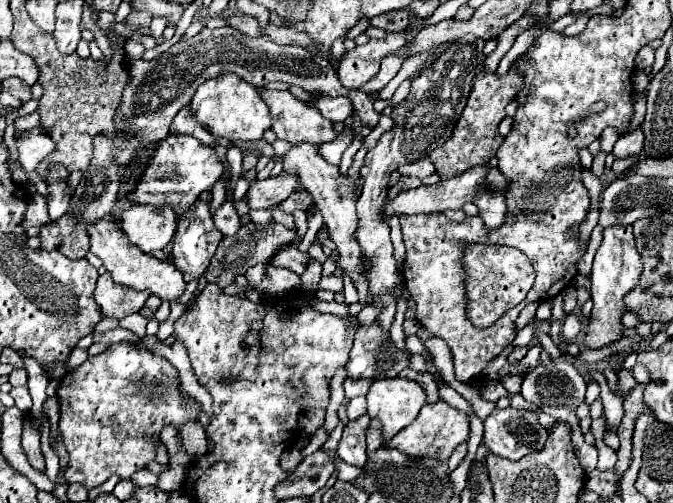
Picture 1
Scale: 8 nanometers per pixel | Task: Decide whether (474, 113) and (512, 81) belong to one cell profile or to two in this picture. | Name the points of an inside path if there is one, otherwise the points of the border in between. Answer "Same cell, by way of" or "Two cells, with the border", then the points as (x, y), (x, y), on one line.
Same cell, by way of (481, 113)

